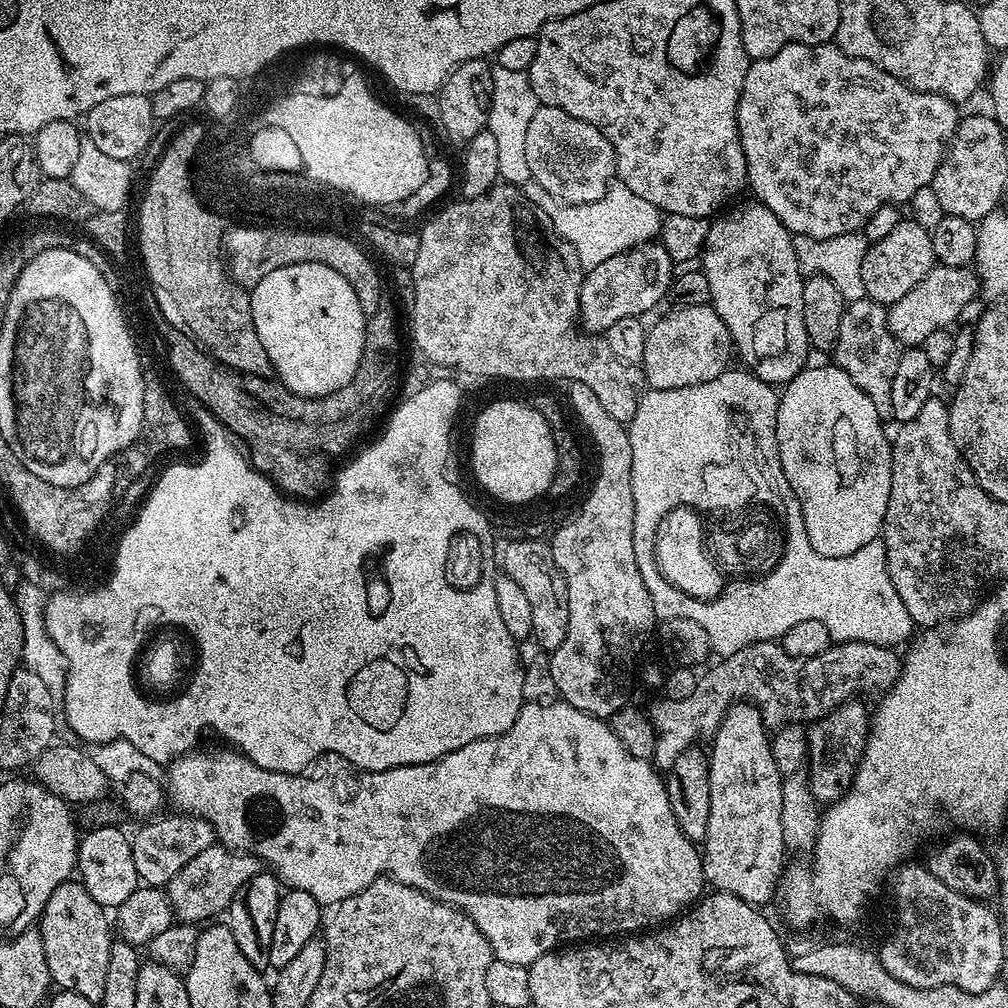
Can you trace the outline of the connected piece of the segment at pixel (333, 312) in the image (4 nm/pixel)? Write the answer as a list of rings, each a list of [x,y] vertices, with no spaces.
[[[298,262],[294,266],[282,266],[282,270],[270,270],[270,274],[266,274],[258,283],[251,285],[248,301],[254,318],[254,330],[258,330],[258,342],[262,342],[262,350],[266,350],[266,354],[270,358],[275,379],[285,388],[289,388],[299,396],[307,396],[309,400],[319,400],[322,396],[334,394],[334,390],[342,390],[342,386],[346,386],[346,382],[350,382],[350,378],[354,378],[364,353],[366,315],[358,304],[353,287],[337,271],[328,268],[328,266],[322,266],[318,262]]]

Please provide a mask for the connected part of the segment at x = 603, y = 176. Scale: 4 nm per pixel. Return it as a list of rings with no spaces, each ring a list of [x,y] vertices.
[[[537,107],[530,127],[526,129],[526,163],[530,166],[531,183],[542,186],[561,204],[598,202],[614,182],[616,155],[606,137],[590,122],[566,114],[566,110]]]

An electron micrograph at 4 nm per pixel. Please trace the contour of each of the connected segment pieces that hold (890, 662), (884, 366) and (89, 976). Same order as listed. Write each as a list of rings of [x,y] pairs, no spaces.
[[[763,640],[717,659],[717,664],[697,679],[694,694],[677,700],[660,698],[653,708],[647,709],[656,732],[655,767],[672,768],[678,754],[700,742],[696,740],[715,736],[722,718],[737,701],[756,705],[765,728],[777,730],[786,724],[820,720],[856,697],[879,697],[888,692],[900,676],[902,656],[898,653],[896,648],[874,646],[870,642],[846,642],[833,643],[822,654],[803,660],[786,654],[777,641]]]
[[[870,299],[854,300],[845,307],[842,314],[842,326],[838,330],[838,342],[832,349],[830,356],[836,367],[846,370],[850,378],[874,402],[874,410],[878,410],[880,419],[888,422],[892,420],[892,407],[890,406],[890,393],[894,382],[894,374],[898,371],[898,358],[902,351],[899,340],[894,338],[894,334],[888,325],[888,308],[885,305],[874,302]]]
[[[69,878],[50,894],[44,911],[40,914],[38,931],[42,938],[44,961],[48,967],[51,983],[57,989],[82,994],[82,998],[90,998],[98,1002],[102,998],[102,986],[106,986],[106,965],[110,962],[110,946],[114,939],[110,916],[105,908],[98,902],[94,902],[94,898],[90,898],[83,884]]]

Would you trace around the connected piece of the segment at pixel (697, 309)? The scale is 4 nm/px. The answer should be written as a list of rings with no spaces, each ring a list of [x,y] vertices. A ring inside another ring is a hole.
[[[704,304],[673,307],[656,325],[648,328],[642,367],[648,388],[678,390],[710,382],[729,371],[728,359],[734,356],[731,334],[716,309]]]

